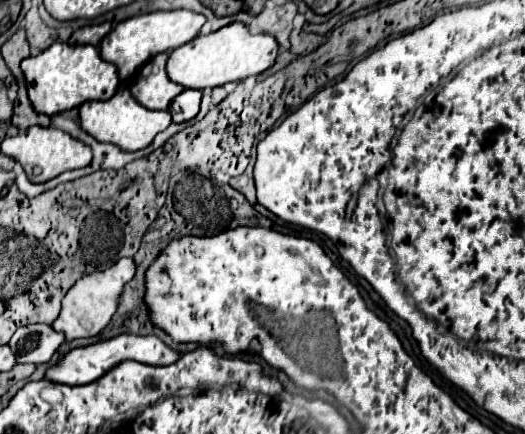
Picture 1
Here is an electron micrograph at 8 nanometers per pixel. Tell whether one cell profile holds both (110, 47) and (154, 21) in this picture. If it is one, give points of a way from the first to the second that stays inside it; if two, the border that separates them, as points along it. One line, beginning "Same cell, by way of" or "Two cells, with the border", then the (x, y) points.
Same cell, by way of (125, 43)

